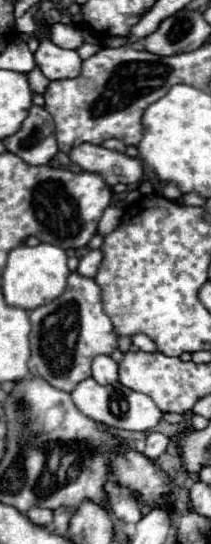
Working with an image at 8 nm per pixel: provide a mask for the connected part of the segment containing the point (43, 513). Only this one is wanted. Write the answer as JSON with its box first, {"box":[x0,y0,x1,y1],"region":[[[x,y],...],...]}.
{"box":[27,509,53,527],"region":[[[31,509],[31,511],[27,511],[27,519],[29,519],[33,525],[49,527],[51,521],[53,521],[53,513],[51,513],[49,509]]]}

